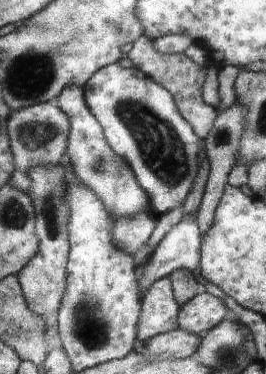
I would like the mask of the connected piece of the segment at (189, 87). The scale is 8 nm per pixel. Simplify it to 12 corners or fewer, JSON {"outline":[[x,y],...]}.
{"outline":[[146,34],[128,57],[175,96],[207,139],[219,110],[205,99],[209,70],[185,53],[161,54]]}

